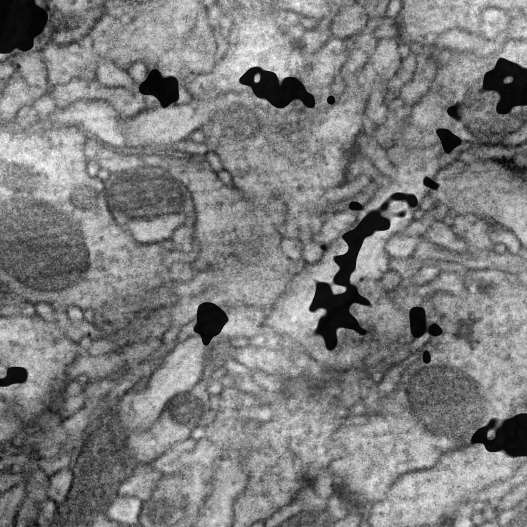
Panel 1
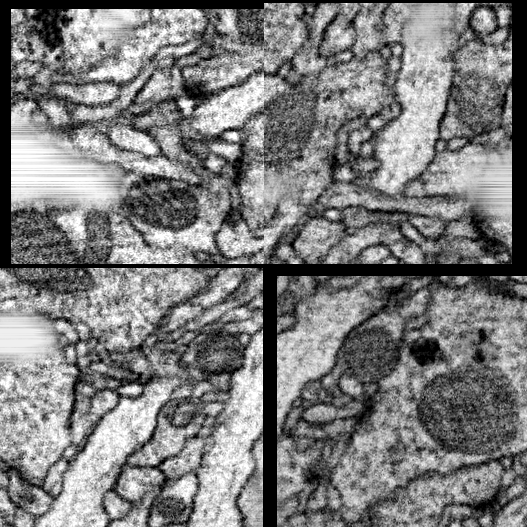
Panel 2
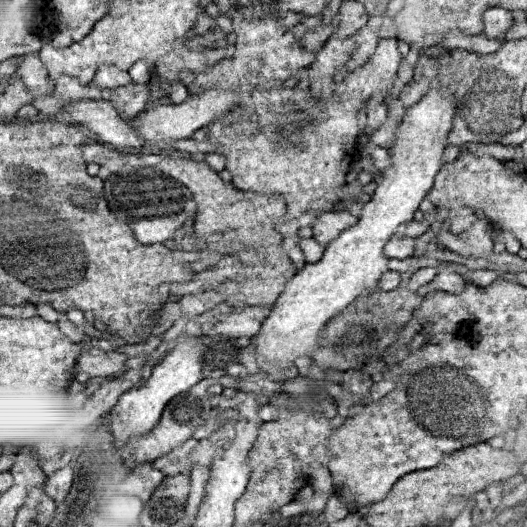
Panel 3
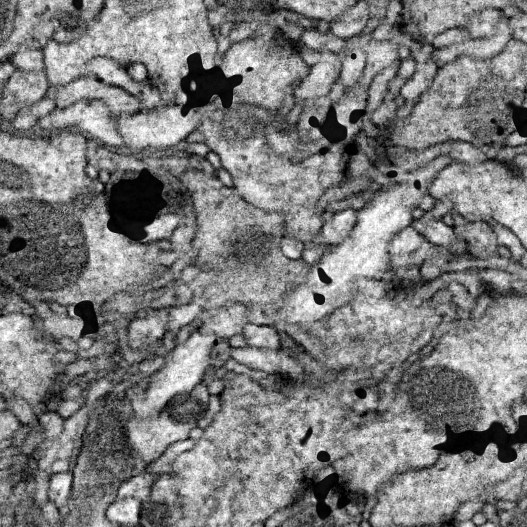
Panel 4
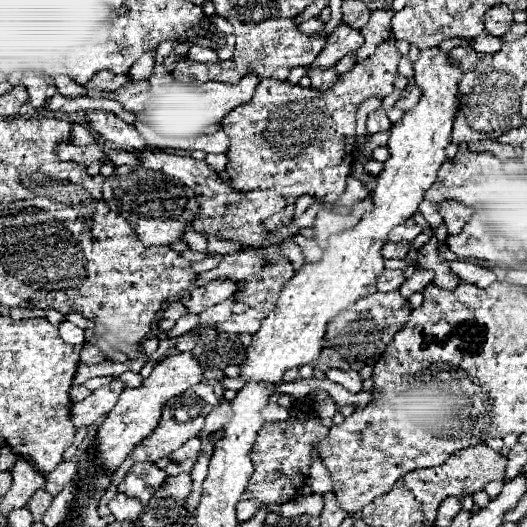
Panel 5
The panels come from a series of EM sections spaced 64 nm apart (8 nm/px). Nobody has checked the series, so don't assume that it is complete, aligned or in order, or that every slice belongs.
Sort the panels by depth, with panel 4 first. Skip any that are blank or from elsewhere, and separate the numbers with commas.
4, 1, 3, 5, 2

